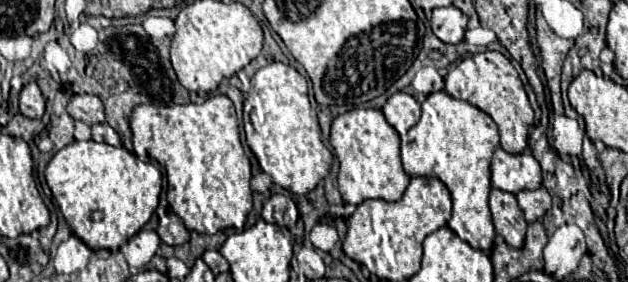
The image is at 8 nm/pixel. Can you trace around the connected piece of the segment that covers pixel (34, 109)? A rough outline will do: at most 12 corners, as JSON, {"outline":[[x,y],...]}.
{"outline":[[35,81],[23,85],[19,111],[41,119],[45,97]]}

